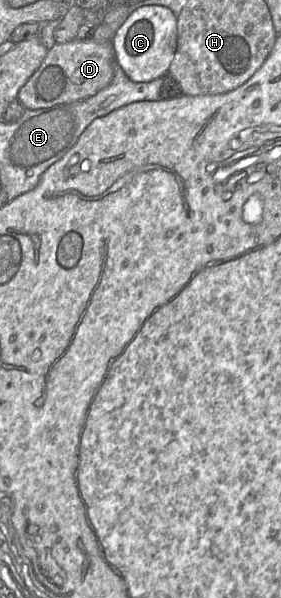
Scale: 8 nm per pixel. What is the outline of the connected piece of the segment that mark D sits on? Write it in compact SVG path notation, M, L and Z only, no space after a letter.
M91 39L55 45L36 72L18 92L17 99L27 110L48 108L57 104L86 99L106 88L113 78L114 53L111 42L97 43Z

